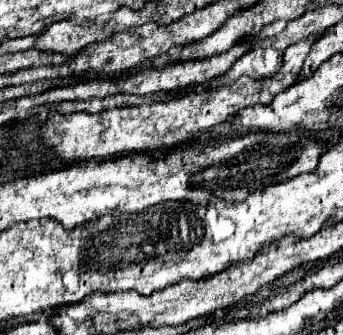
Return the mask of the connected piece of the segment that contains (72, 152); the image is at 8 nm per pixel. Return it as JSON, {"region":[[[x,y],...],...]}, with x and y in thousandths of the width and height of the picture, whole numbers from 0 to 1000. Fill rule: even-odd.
{"region":[[[907,104],[837,140],[819,206],[790,230],[767,230],[767,236],[697,230],[679,254],[662,254],[662,260],[609,266],[609,272],[545,284],[528,296],[458,301],[440,313],[329,319],[312,331],[289,331],[277,343],[160,337],[160,349],[137,349],[137,361],[125,367],[131,433],[155,439],[178,481],[213,481],[224,469],[230,475],[318,469],[359,451],[429,451],[429,445],[469,445],[469,439],[504,439],[516,427],[539,427],[586,385],[673,361],[673,349],[714,319],[738,319],[749,307],[767,307],[767,313],[790,307],[808,278],[831,272],[843,254],[860,248],[860,218],[872,218],[872,194],[883,194],[883,176],[895,170],[907,122],[918,122],[918,110],[930,104]]]}

